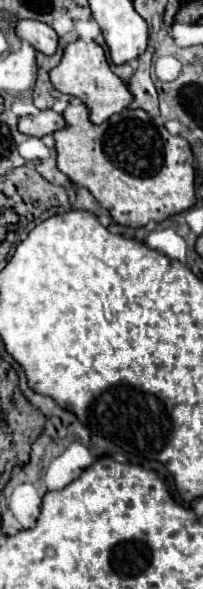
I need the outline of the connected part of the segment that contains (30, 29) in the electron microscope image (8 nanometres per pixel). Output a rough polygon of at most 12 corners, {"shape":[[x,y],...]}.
{"shape":[[34,19],[18,21],[16,35],[36,51],[52,55],[54,29]]}

